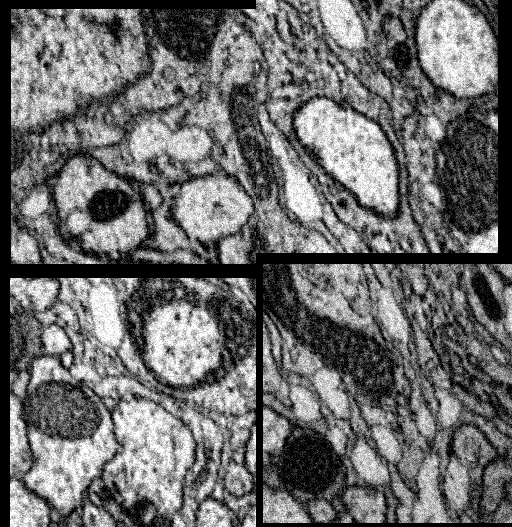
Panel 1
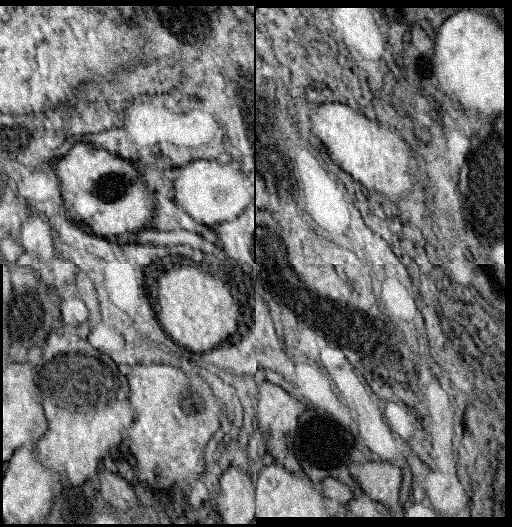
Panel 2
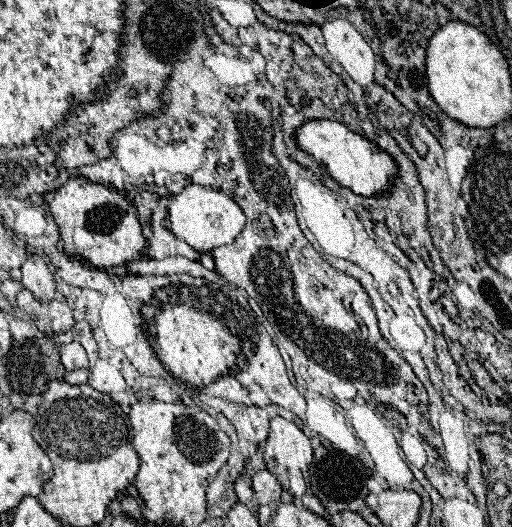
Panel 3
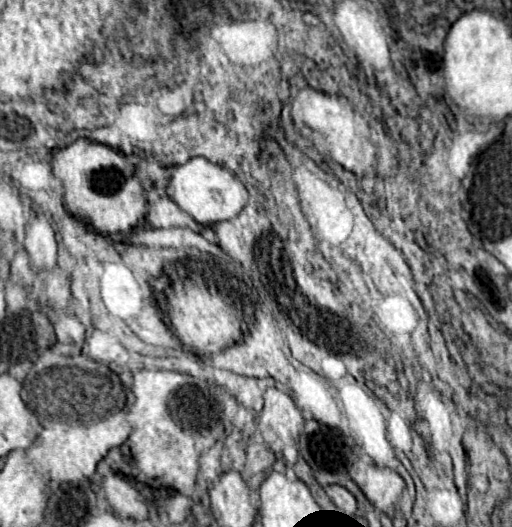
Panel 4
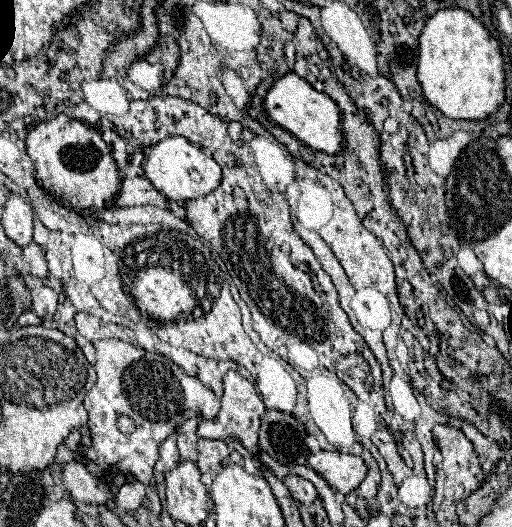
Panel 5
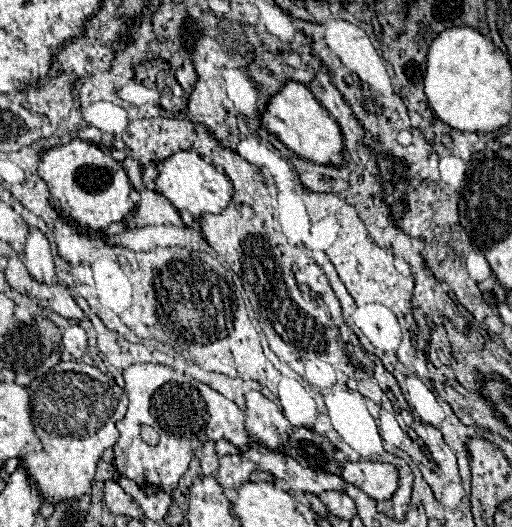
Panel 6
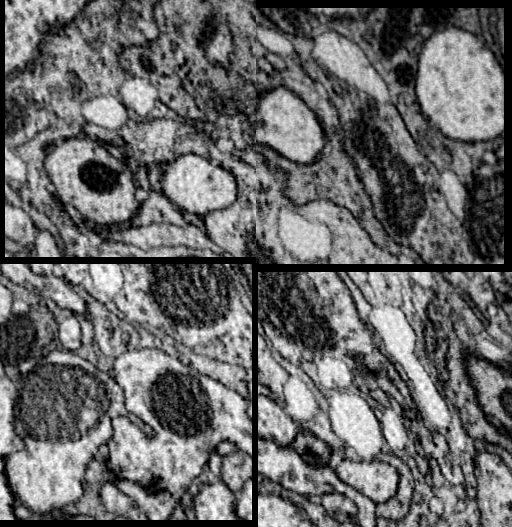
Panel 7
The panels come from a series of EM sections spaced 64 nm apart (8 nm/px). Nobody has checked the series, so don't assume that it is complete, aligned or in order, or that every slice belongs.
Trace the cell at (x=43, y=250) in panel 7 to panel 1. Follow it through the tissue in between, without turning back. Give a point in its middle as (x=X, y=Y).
(x=20, y=248)

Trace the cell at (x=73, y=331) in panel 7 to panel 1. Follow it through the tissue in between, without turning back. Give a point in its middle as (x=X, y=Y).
(x=55, y=340)

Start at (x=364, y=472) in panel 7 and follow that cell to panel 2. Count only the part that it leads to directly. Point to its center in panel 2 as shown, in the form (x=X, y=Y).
(x=381, y=482)

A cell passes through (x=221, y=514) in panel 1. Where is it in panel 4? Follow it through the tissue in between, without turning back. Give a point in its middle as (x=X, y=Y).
(x=230, y=497)

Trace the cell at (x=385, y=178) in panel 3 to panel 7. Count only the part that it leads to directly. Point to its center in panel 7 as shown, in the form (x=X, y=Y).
(x=283, y=121)

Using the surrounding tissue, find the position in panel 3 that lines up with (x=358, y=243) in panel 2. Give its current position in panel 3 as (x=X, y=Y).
(x=363, y=258)

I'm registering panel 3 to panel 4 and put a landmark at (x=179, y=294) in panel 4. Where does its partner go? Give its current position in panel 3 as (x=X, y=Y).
(x=168, y=320)

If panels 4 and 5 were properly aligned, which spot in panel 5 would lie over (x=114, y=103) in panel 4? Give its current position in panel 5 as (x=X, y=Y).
(x=95, y=77)

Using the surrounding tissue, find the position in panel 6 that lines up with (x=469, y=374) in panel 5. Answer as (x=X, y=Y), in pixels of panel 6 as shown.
(x=491, y=381)

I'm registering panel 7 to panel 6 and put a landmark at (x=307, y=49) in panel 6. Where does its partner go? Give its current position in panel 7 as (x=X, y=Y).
(x=303, y=58)

